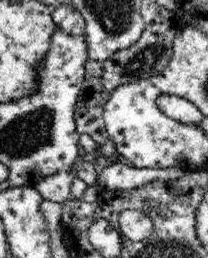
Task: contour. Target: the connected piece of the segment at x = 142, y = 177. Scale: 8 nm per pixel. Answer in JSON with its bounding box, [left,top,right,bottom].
[98,163,186,191]

